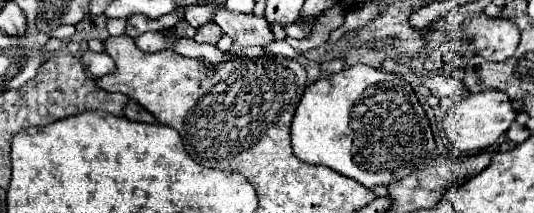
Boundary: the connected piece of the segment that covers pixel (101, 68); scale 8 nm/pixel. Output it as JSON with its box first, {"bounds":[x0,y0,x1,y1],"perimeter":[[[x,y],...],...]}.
{"bounds":[82,50,116,78],"perimeter":[[[90,50],[84,52],[82,64],[88,68],[88,72],[90,72],[94,78],[106,76],[106,74],[114,72],[114,68],[116,68],[114,60],[112,60],[108,54],[104,54],[104,52],[102,52],[102,54],[94,54],[94,52],[90,52]]]}

